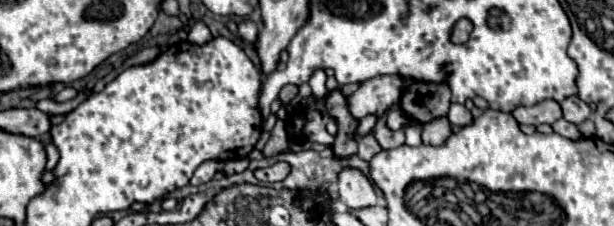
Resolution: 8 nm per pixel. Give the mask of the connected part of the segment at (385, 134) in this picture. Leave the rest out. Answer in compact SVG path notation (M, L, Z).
M380 117L372 133L374 133L374 137L378 139L378 143L380 143L382 149L394 149L394 147L400 147L400 145L404 143L404 129L406 129L406 127L408 127L408 125L404 125L404 127L398 129L398 131L392 131L392 129L386 127L384 117Z

